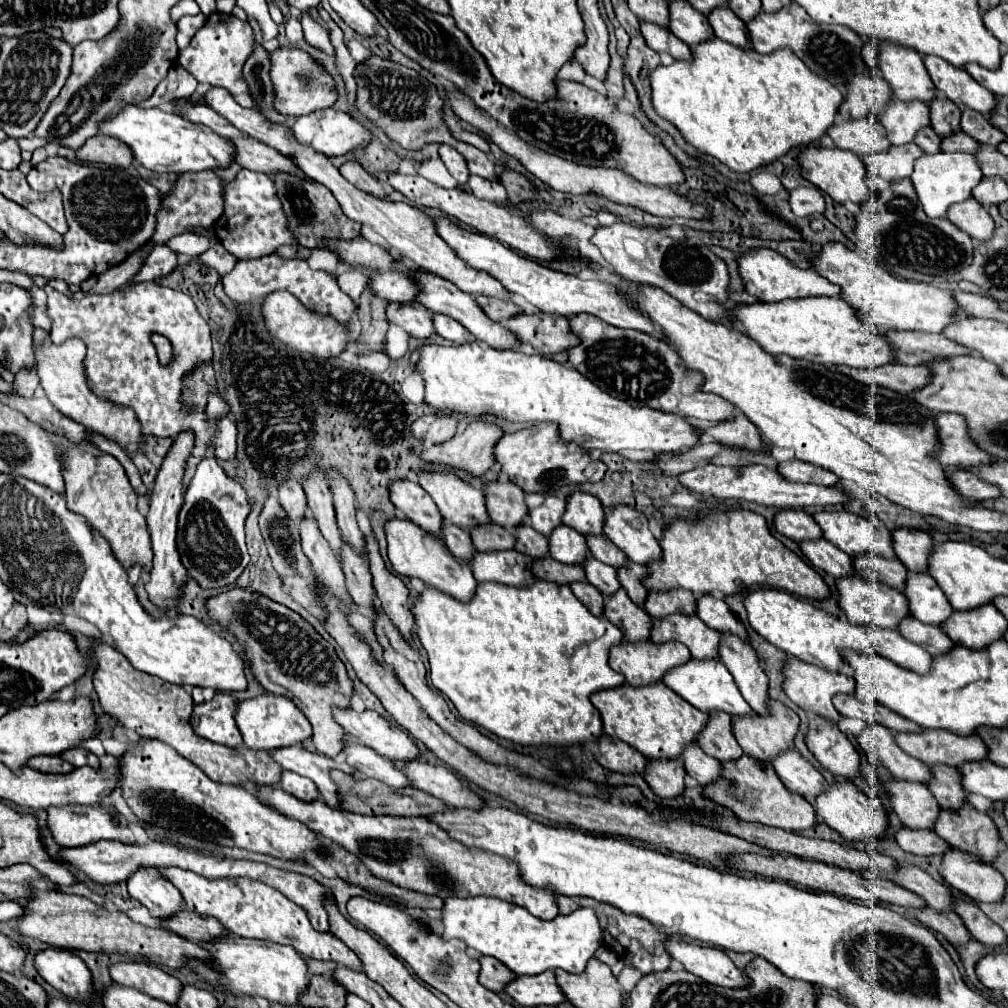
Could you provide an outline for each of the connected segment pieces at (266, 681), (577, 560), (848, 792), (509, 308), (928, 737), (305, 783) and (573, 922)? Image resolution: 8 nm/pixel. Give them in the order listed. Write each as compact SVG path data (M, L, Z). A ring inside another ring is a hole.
M233 586L205 600L209 618L233 634L243 646L255 680L267 692L289 696L311 722L311 742L319 754L335 758L343 750L343 728L335 722L331 706L349 706L353 682L335 648L297 612L249 588Z
M559 526L549 536L549 550L551 556L563 564L585 564L585 560L589 560L585 536L569 526Z
M837 780L829 786L815 804L817 814L825 820L827 826L837 830L845 840L867 840L867 838L883 838L889 828L889 818L883 804L867 794L863 794L855 784L847 780Z
M477 298L479 306L483 308L483 312L495 320L495 322L503 322L515 314L521 312L521 308L517 304L511 304L511 302L503 302L503 300L495 300L495 298Z
M925 730L921 734L895 734L897 744L917 760L927 766L945 764L959 768L967 762L979 762L987 758L985 742L971 734L967 738L959 738L947 730Z
M283 772L279 784L283 786L283 790L287 790L289 794L293 794L299 800L309 802L309 800L315 800L319 796L317 786L309 778L303 778L303 776L295 774L295 772Z
M443 898L441 920L445 926L441 938L463 940L479 954L497 958L515 974L541 974L555 968L579 974L601 946L601 928L591 908L579 908L567 916L559 914L555 920L541 920L521 906L497 898Z

